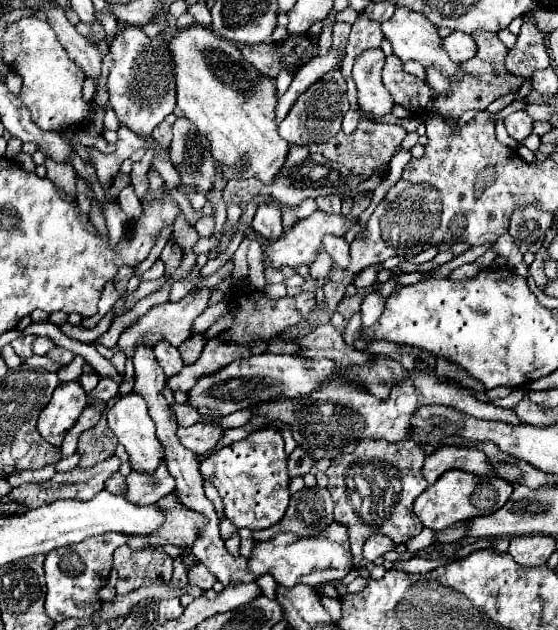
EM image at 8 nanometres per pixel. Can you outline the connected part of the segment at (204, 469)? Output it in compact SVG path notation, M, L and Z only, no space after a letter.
M258 429L246 439L220 449L218 453L210 455L200 463L200 473L204 481L210 481L218 489L224 501L226 517L236 527L266 529L276 525L280 517L284 517L284 511L290 501L290 477L286 469L284 439L278 429Z

